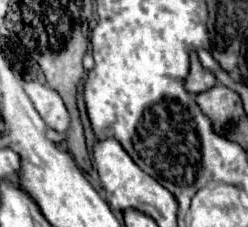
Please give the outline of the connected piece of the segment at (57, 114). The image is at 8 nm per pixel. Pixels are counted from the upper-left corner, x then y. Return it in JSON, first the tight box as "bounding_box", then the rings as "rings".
{"bounding_box":[25,82,69,132],"rings":[[[27,82],[25,92],[47,126],[51,126],[57,132],[65,132],[69,128],[69,112],[55,90],[41,82]]]}

